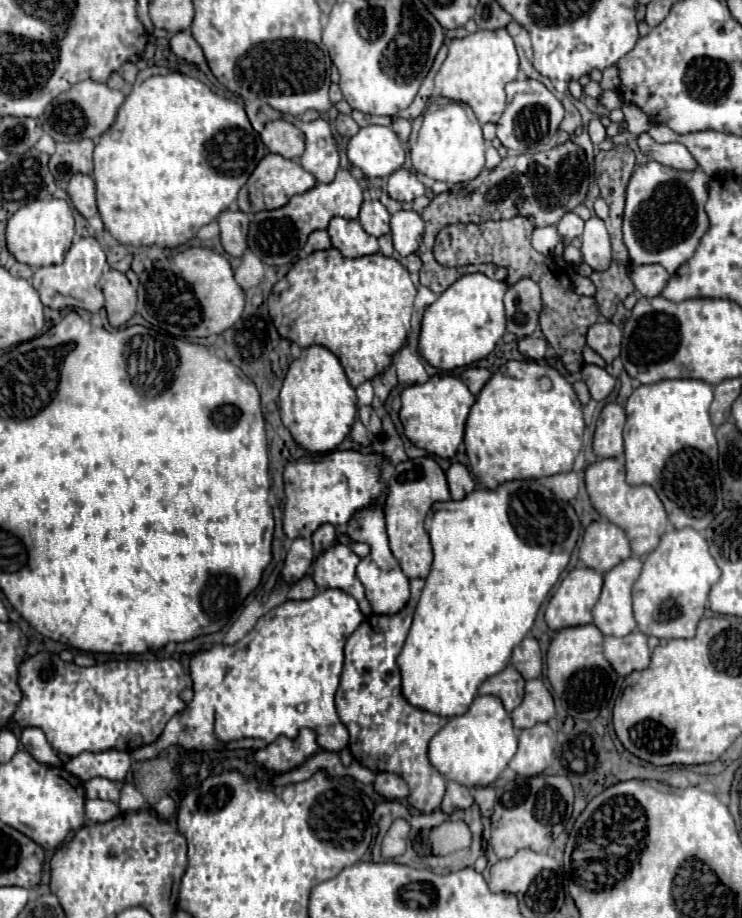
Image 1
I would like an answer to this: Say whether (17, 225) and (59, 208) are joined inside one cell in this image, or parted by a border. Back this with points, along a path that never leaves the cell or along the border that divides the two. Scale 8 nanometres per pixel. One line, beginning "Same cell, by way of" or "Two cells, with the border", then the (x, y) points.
Same cell, by way of (34, 227)

